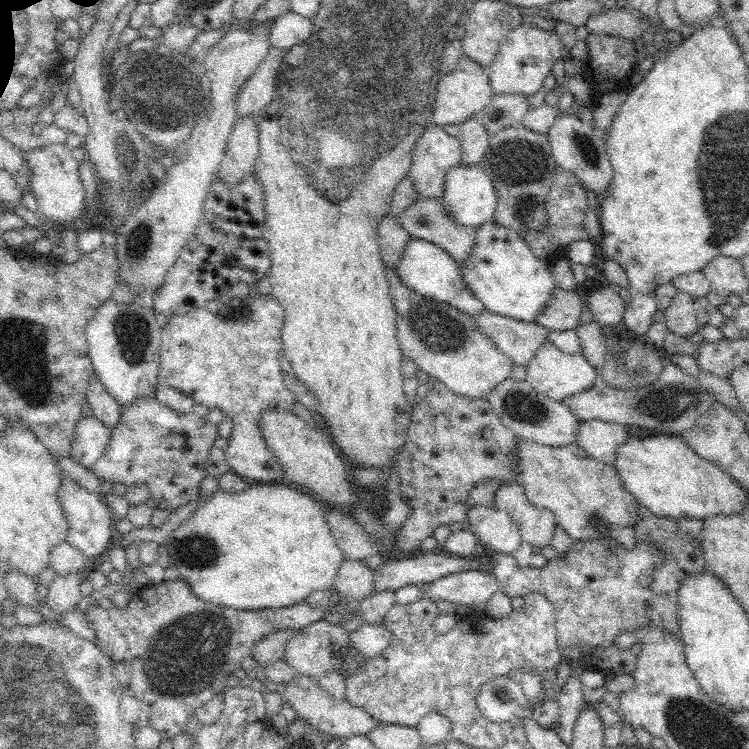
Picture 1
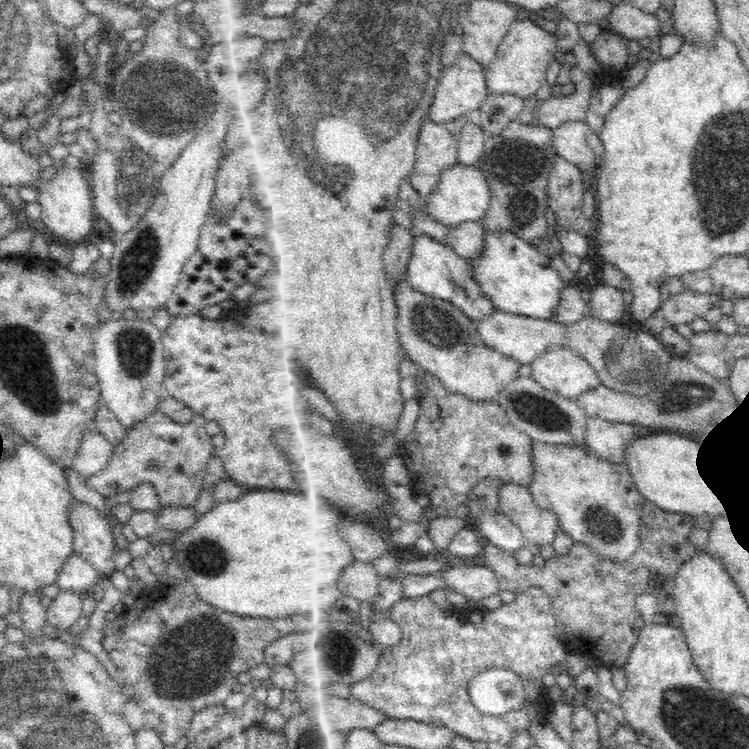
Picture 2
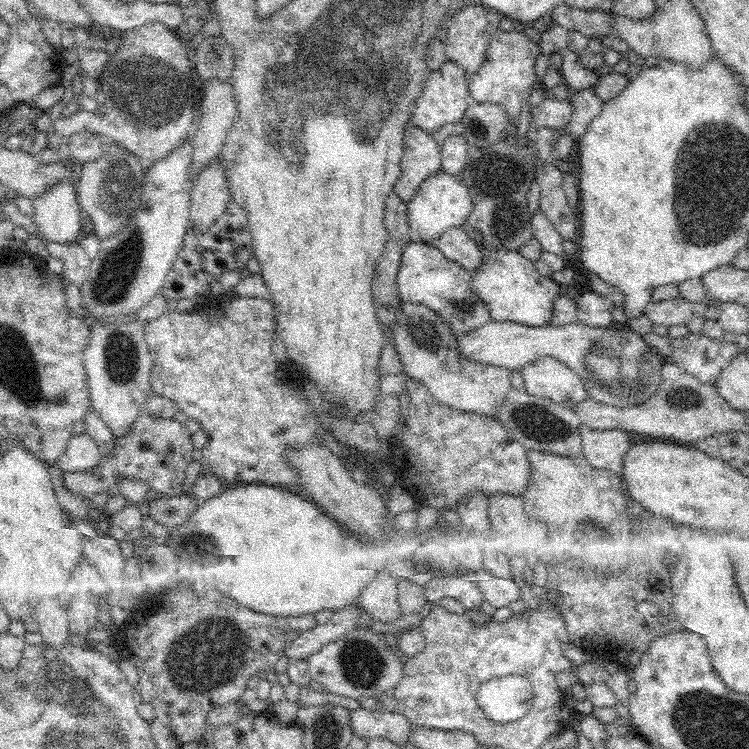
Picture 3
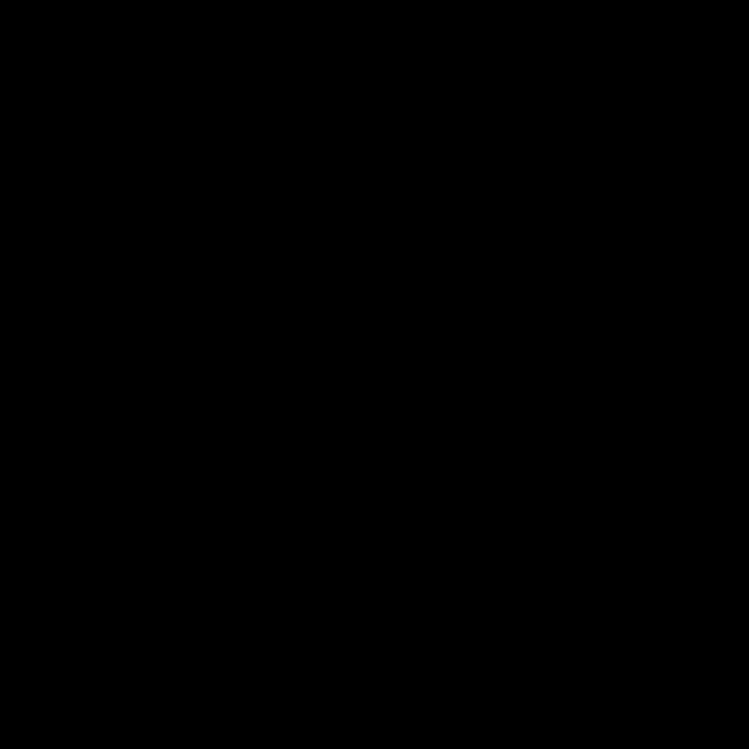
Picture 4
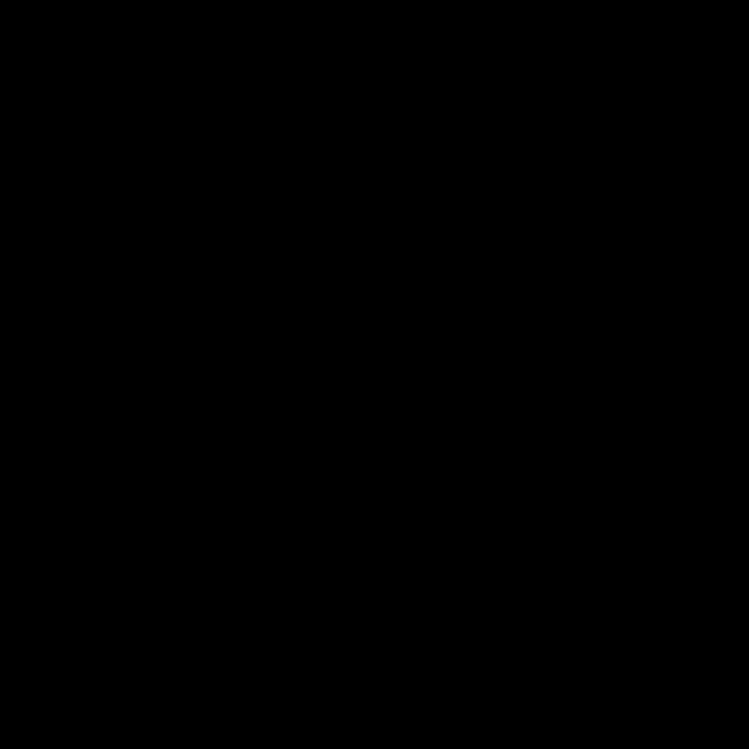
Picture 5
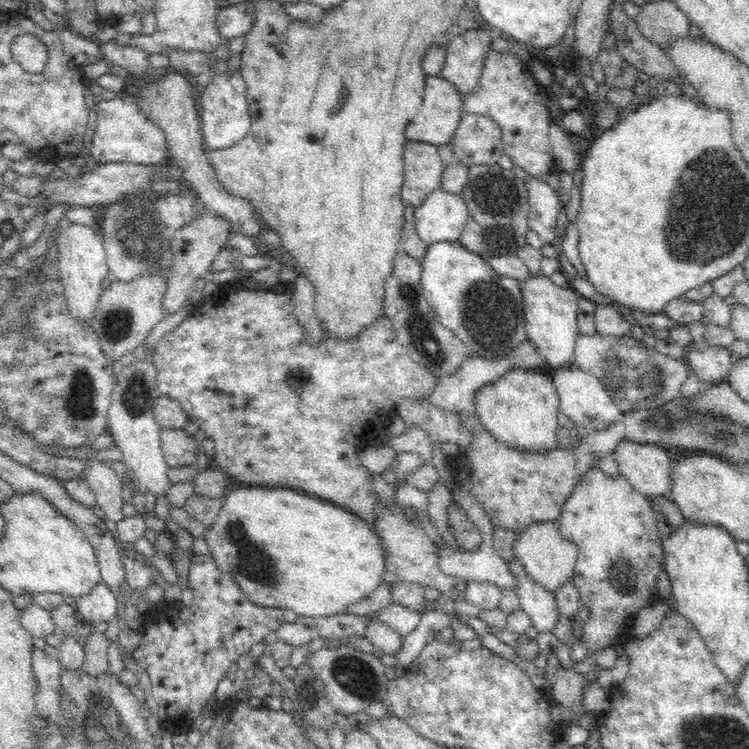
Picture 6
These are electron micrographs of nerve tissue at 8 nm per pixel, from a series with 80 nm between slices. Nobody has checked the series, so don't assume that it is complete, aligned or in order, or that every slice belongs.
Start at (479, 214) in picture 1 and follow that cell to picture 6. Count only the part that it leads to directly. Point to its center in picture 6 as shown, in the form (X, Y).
(442, 216)

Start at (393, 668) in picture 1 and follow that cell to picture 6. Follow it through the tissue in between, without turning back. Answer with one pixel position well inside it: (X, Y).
(454, 698)

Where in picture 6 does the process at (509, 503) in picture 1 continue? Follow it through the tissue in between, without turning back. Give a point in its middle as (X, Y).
(550, 560)

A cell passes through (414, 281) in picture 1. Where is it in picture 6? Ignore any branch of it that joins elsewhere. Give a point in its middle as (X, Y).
(487, 311)

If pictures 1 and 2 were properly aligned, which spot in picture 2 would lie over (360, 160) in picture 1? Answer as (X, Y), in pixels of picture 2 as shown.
(359, 154)

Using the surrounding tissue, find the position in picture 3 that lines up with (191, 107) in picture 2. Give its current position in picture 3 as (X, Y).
(175, 100)

